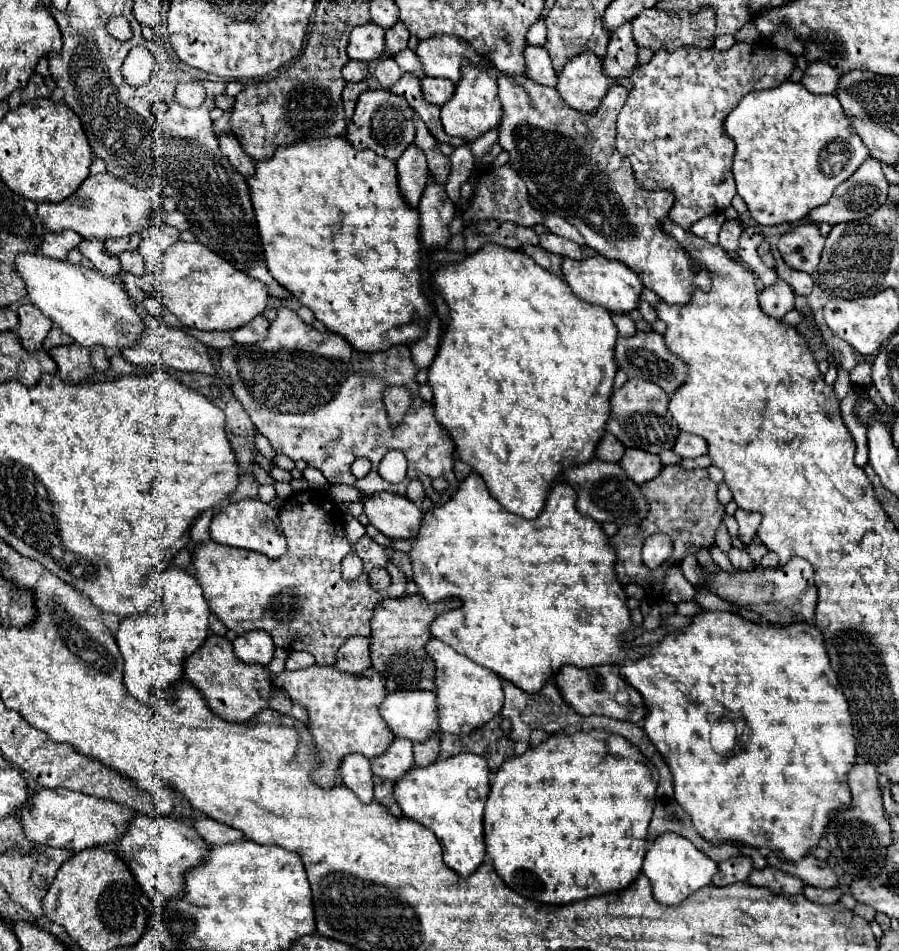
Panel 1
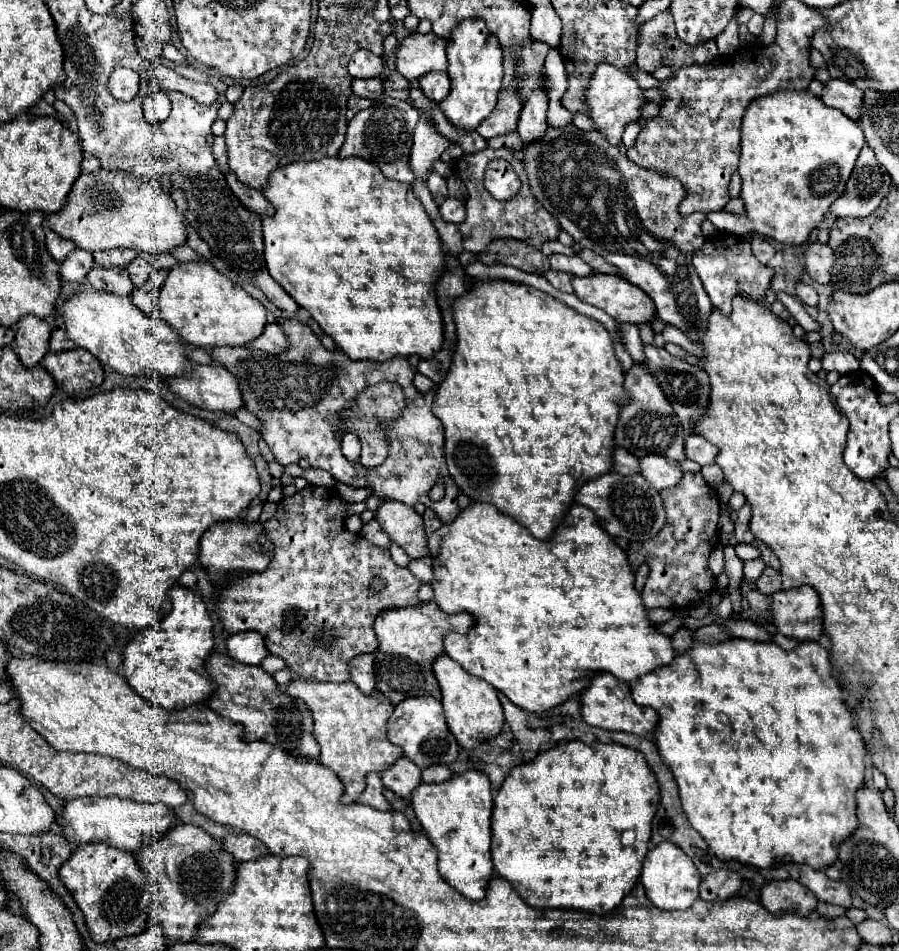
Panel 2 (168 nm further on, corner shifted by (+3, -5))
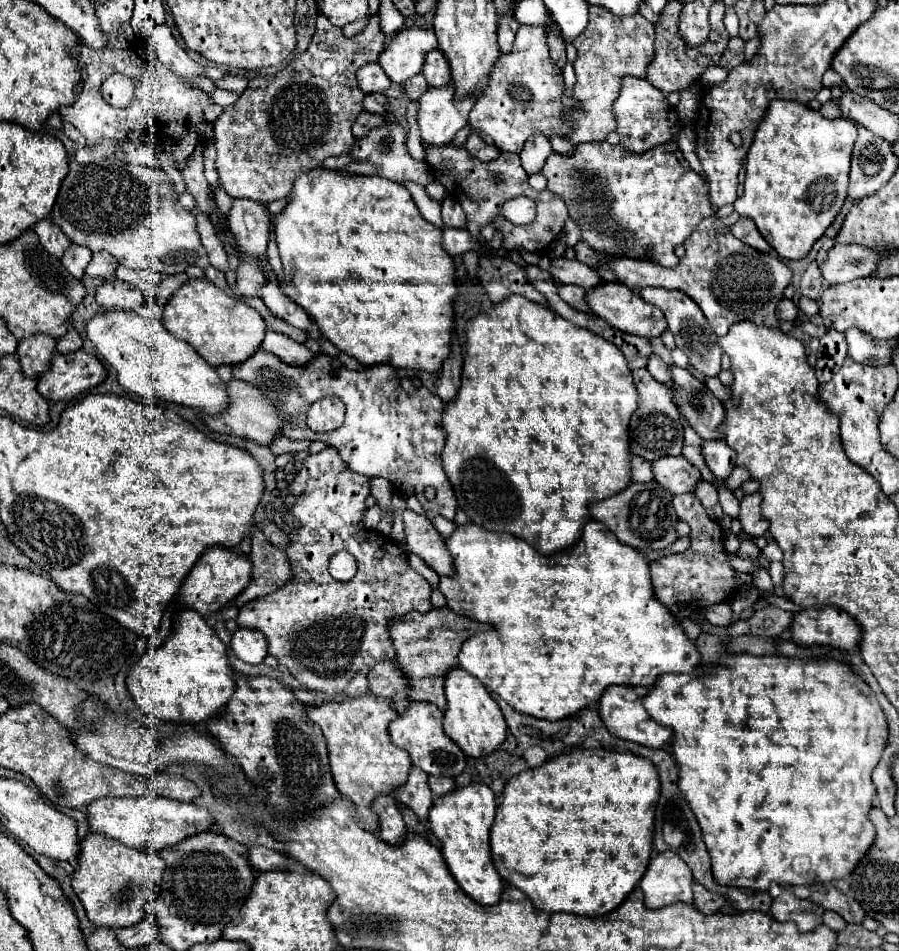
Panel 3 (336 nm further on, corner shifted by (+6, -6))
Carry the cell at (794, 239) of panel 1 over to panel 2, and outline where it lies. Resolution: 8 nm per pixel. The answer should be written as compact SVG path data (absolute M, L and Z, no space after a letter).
M814 242L808 246L806 254L802 256L804 270L806 274L818 282L818 284L828 284L832 276L832 266L834 266L834 250L828 244Z

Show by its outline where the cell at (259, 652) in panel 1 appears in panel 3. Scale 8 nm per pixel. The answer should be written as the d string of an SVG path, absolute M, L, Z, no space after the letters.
M237 629L231 639L231 649L241 661L259 665L267 655L267 641L255 629Z

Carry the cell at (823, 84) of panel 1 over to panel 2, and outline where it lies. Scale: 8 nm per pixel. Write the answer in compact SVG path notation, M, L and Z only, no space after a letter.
M830 80L824 84L822 102L830 108L842 110L854 122L860 118L860 110L864 104L864 92L846 84L846 80Z

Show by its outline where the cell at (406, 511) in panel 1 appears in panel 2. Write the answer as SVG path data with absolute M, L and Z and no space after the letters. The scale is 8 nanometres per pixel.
M388 500L378 508L376 520L382 524L390 540L402 546L410 558L430 556L428 538L424 532L424 520L420 514L414 512L412 506Z

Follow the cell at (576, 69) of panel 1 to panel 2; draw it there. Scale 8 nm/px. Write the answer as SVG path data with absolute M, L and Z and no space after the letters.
M598 64L590 80L590 88L586 90L586 102L590 106L588 116L596 122L600 132L608 136L610 144L620 146L626 126L640 120L642 104L646 104L646 96L644 96L644 90L638 86L638 82L626 70L610 64Z

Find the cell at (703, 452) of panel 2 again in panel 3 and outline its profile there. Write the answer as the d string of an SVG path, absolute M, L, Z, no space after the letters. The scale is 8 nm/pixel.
M721 439L719 441L703 441L701 451L703 451L705 463L711 469L711 473L719 479L725 479L729 475L729 471L733 469L733 461L735 461L737 453Z

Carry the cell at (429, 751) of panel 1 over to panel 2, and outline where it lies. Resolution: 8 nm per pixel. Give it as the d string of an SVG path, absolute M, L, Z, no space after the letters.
M430 766L430 768L422 770L422 780L426 784L440 784L450 778L452 778L452 772L446 766Z

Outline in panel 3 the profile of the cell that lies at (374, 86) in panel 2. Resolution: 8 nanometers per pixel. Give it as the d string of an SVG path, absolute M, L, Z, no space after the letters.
M367 93L363 99L363 109L383 115L387 111L387 97L383 93Z

